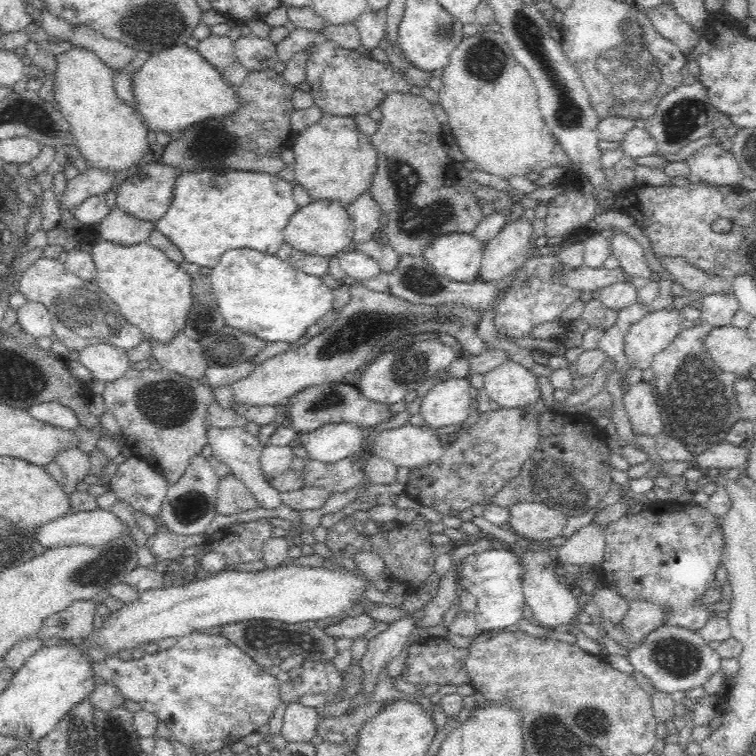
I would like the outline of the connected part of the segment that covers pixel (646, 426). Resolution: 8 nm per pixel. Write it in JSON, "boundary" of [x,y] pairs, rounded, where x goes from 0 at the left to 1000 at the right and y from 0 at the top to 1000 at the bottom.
{"boundary":[[[847,503],[824,521],[824,534],[840,575],[868,577],[877,571],[877,556],[862,505]]]}

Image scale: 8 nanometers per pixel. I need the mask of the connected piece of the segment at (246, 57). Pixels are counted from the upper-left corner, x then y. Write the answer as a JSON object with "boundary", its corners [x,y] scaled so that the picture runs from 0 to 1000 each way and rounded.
{"boundary":[[[332,45],[315,50],[308,58],[315,83],[331,98],[349,93],[362,94],[362,87],[369,82],[365,60],[353,52]]]}

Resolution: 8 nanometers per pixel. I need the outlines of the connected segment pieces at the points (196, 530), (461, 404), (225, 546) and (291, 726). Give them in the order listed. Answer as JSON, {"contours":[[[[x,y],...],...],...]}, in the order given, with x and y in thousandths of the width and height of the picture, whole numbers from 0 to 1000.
{"contours":[[[[266,598],[258,601],[239,634],[234,639],[221,642],[222,653],[213,673],[210,690],[229,706],[270,710],[274,697],[288,681],[286,656],[291,634],[275,607],[267,603]]],[[[620,499],[586,501],[567,513],[558,526],[554,546],[574,569],[614,560],[624,541]]],[[[352,687],[311,693],[271,713],[275,730],[296,735],[300,753],[315,751],[348,735],[348,725],[361,709]]],[[[382,929],[376,934],[374,956],[372,971],[380,983],[407,983],[421,987],[421,980],[426,980],[418,971],[418,959],[422,946],[413,935],[399,933],[399,930]]]]}

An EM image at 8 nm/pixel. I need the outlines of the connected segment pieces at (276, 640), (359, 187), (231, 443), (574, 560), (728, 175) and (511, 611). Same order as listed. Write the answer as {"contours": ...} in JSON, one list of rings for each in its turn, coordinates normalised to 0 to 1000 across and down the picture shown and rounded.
{"contours":[[[[331,819],[294,828],[291,839],[336,873],[341,868],[365,866],[372,858],[382,854],[392,858],[399,874],[442,874],[447,872],[443,847],[431,839],[430,832],[421,828],[413,831],[403,824],[385,827],[362,820]]],[[[427,149],[427,152],[407,169],[403,169],[386,188],[386,198],[392,206],[392,216],[385,221],[384,235],[389,235],[394,245],[410,255],[411,266],[440,265],[455,271],[455,275],[474,262],[493,239],[499,225],[499,202],[489,190],[489,181],[474,173],[468,155]]],[[[320,565],[286,566],[275,567],[274,586],[280,591],[280,601],[296,614],[306,619],[306,626],[317,634],[323,643],[336,653],[343,672],[361,675],[373,669],[372,652],[365,648],[344,624],[344,603],[348,597],[348,589],[341,578],[331,574]]],[[[778,693],[735,725],[733,737],[739,750],[743,745],[759,750],[778,746],[783,754],[788,754],[788,749],[799,743],[799,733],[800,698],[790,693]]],[[[943,184],[907,208],[906,217],[915,231],[937,245],[971,247],[984,235],[972,208]]],[[[653,724],[640,730],[622,733],[606,750],[606,774],[610,782],[620,783],[630,790],[626,811],[638,836],[663,835],[677,825],[683,827],[685,820],[692,817],[694,794],[688,728]]]]}

